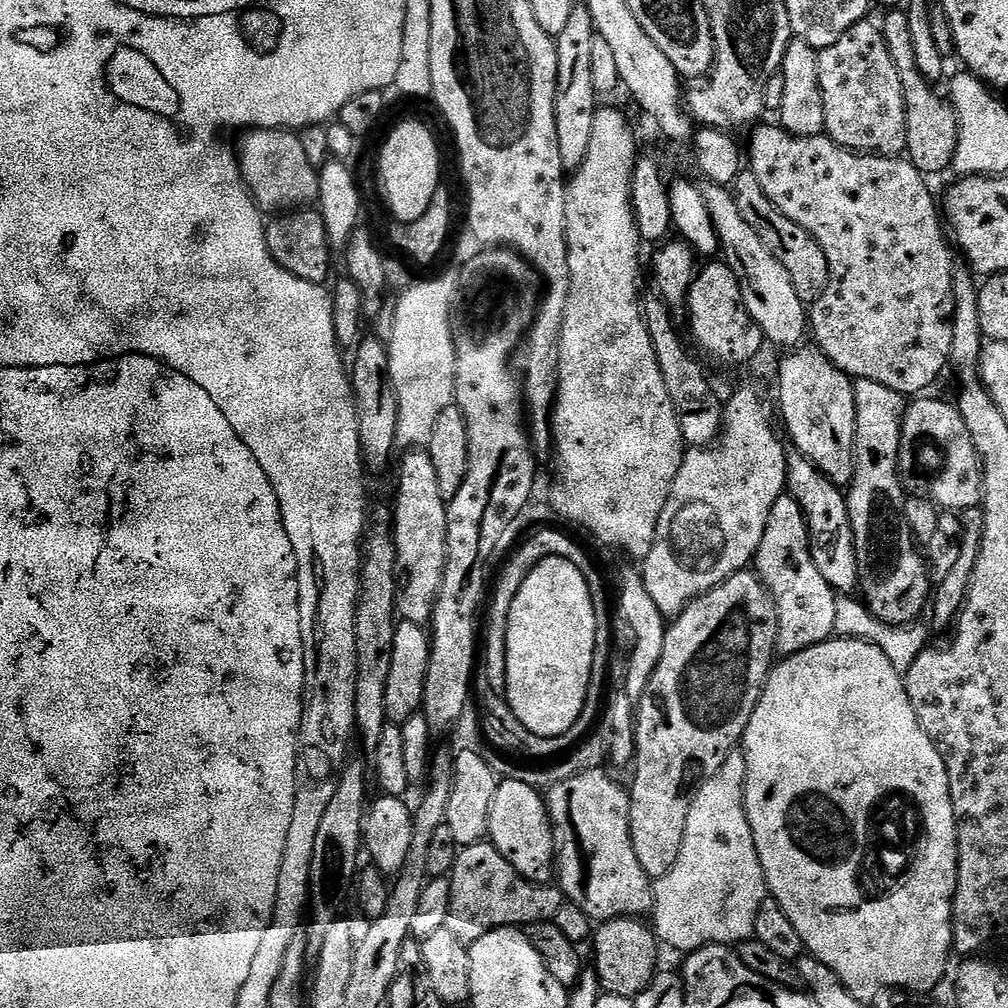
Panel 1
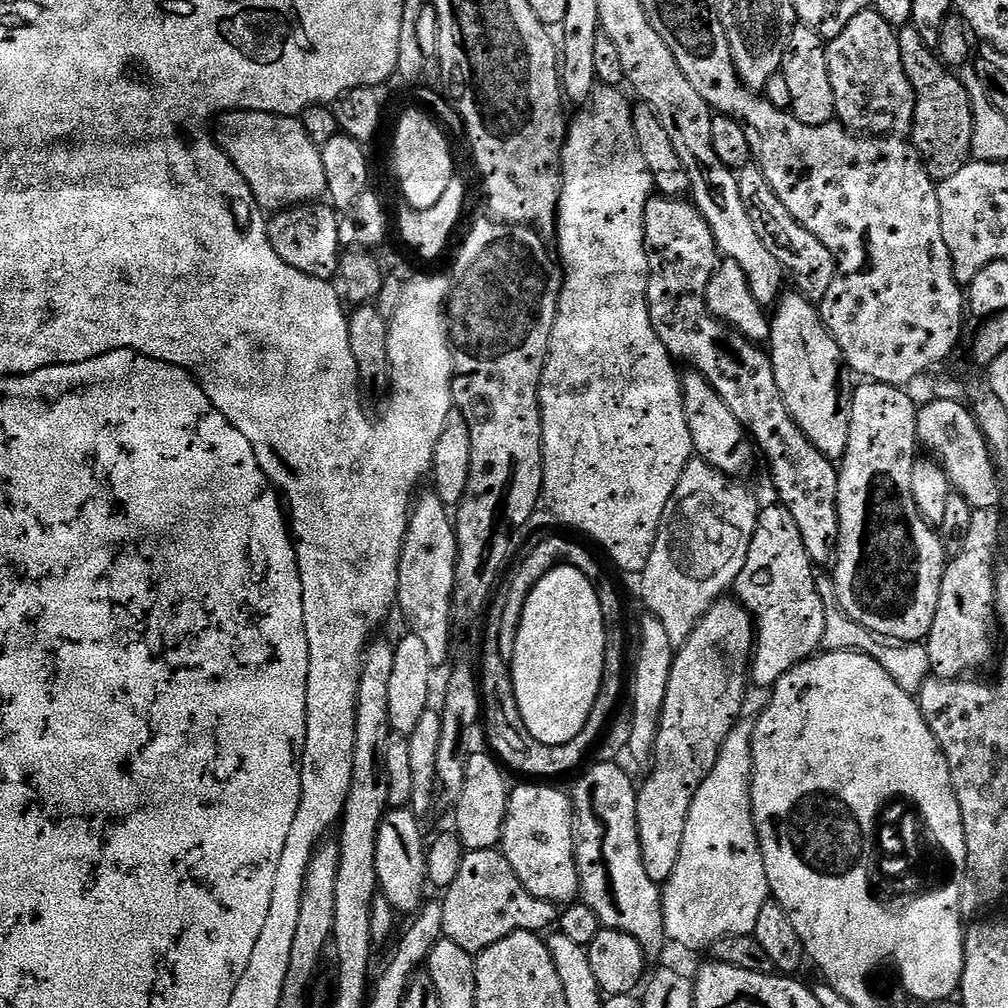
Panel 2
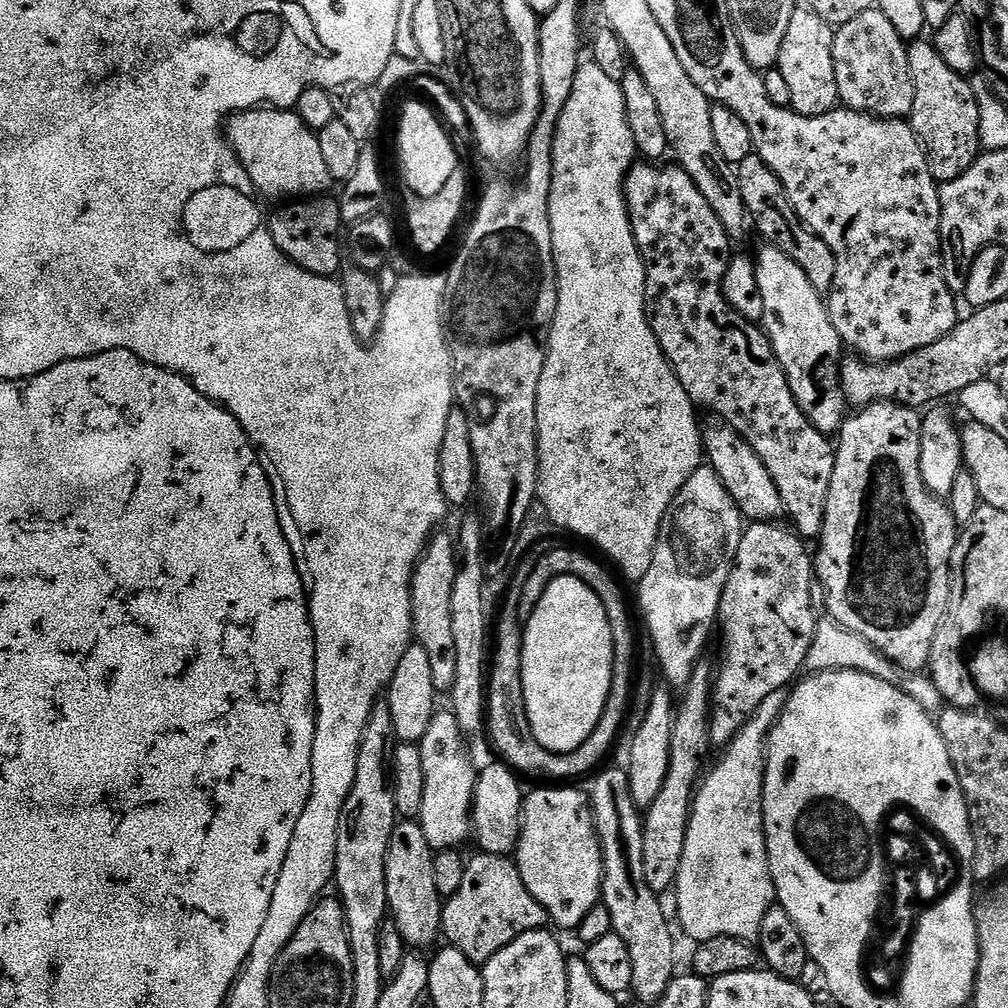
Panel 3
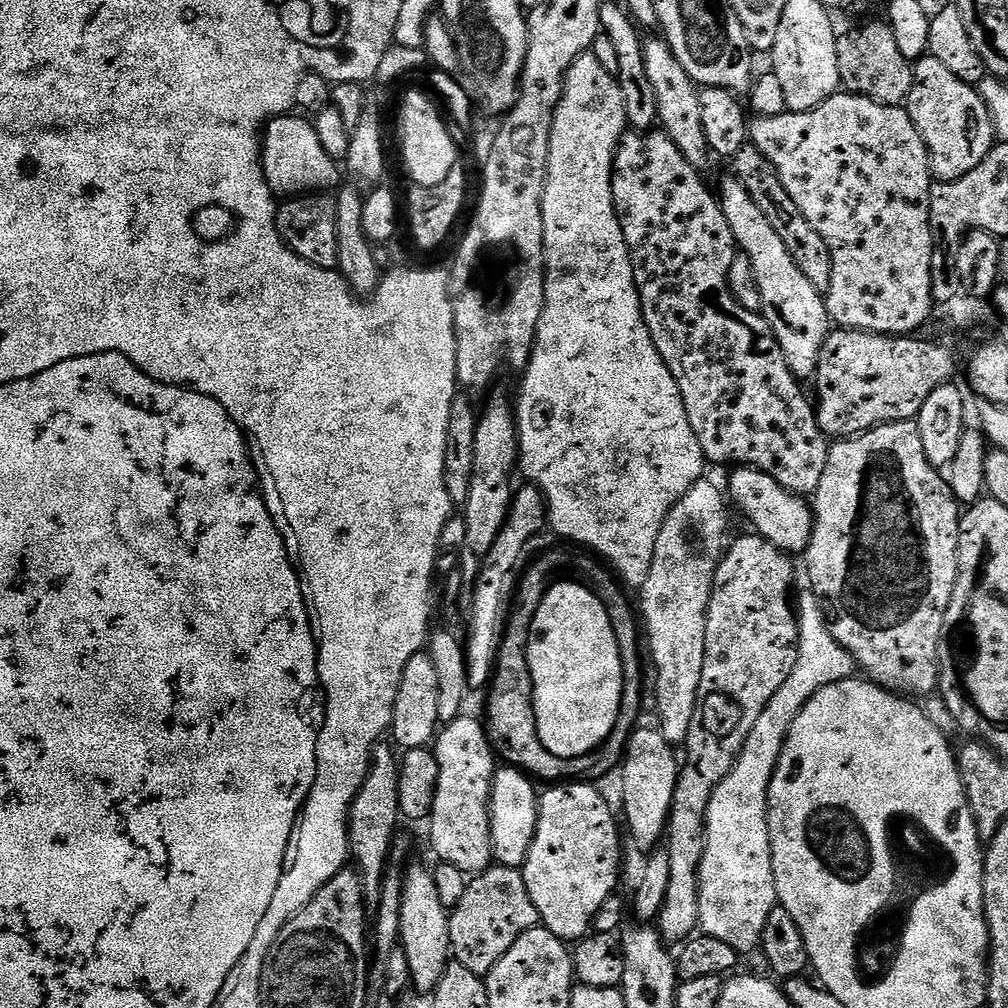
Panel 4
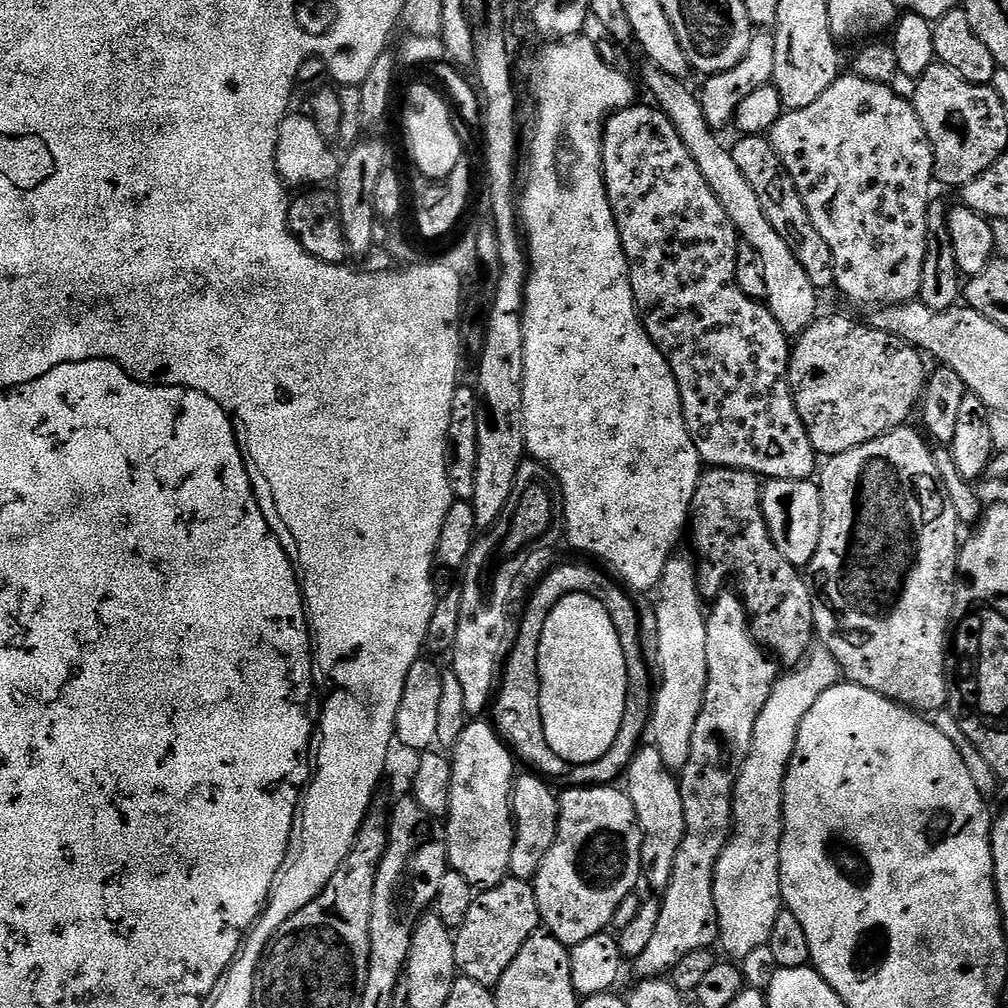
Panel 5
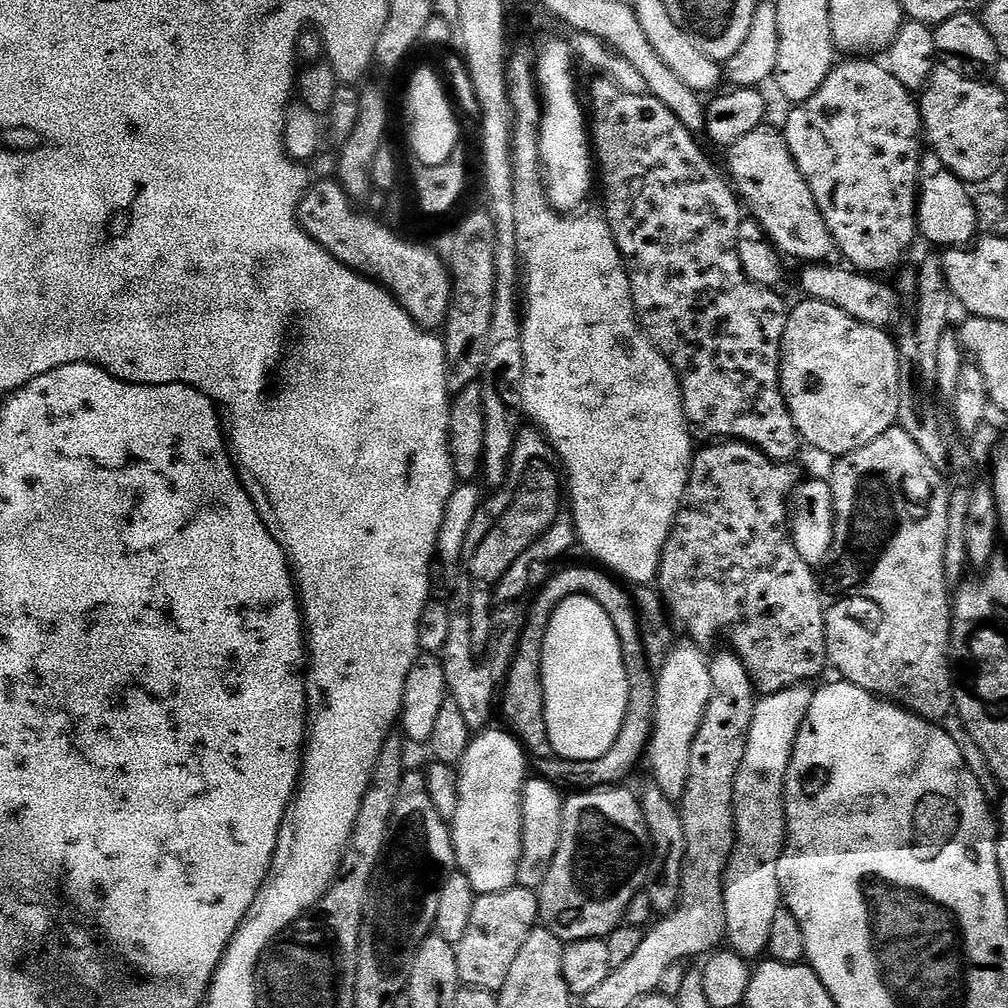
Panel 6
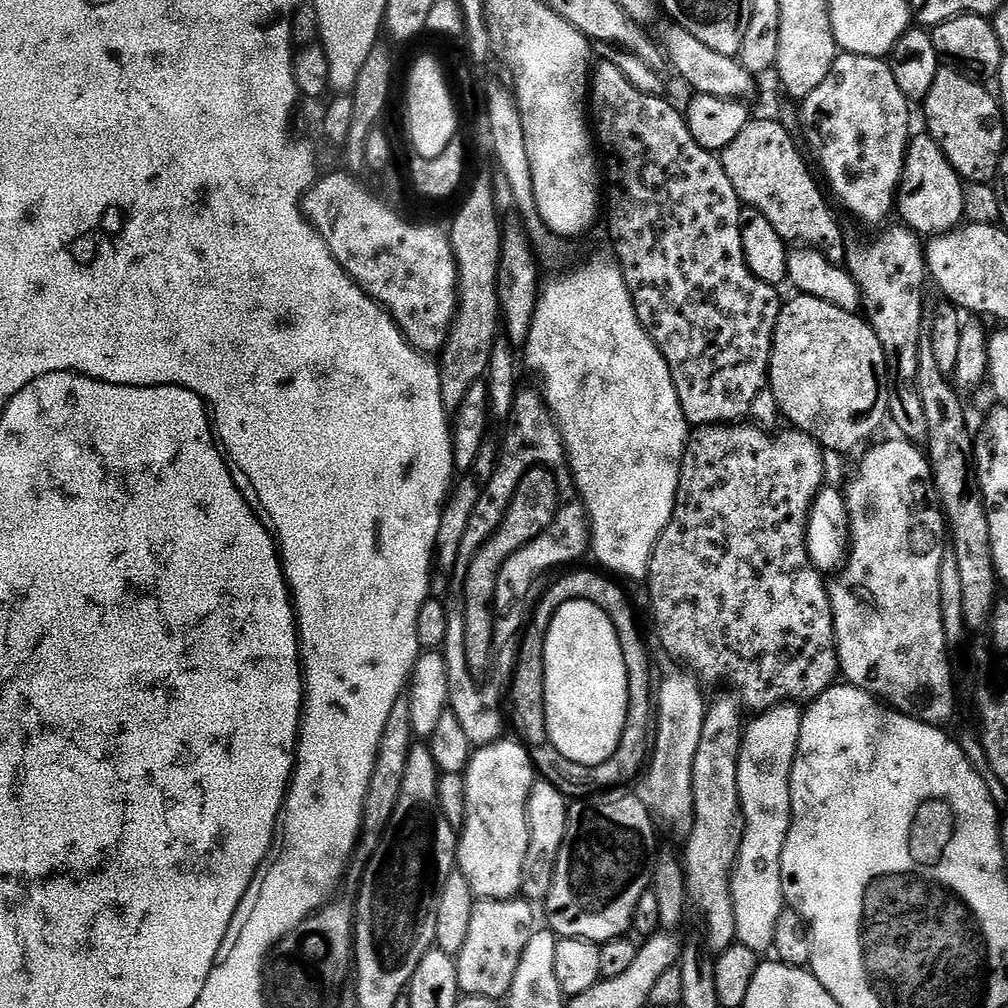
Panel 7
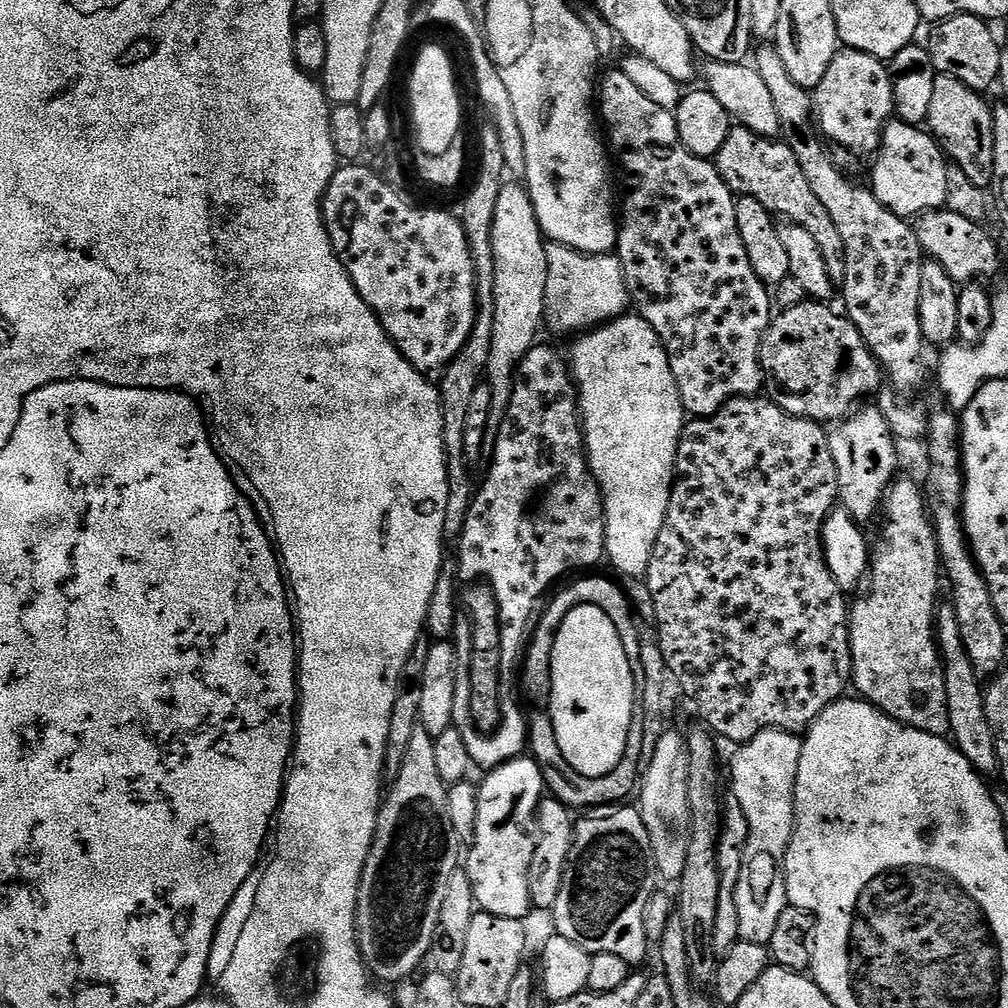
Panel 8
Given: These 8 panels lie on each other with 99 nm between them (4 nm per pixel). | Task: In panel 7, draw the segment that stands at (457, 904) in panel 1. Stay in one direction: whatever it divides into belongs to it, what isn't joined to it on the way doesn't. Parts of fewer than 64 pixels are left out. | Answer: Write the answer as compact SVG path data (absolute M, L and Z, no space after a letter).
M523 898L477 899L474 914L470 914L470 931L466 934L466 942L454 958L458 986L463 995L498 1001L507 997L514 974L518 974L518 962L522 962L522 950L526 950L526 942L530 942L537 927L536 912L532 908L535 907Z

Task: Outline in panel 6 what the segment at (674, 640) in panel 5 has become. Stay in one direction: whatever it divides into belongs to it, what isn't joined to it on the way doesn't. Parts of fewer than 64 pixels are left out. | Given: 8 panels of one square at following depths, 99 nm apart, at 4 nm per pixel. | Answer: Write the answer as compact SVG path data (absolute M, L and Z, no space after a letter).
M691 642L683 643L677 648L675 645L668 652L665 668L656 676L656 719L646 753L647 763L652 763L652 774L656 778L655 787L675 801L679 801L684 795L684 787L690 774L690 750L702 726L702 718L706 714L706 706L712 693L709 657L704 657L700 653L703 651L697 645Z

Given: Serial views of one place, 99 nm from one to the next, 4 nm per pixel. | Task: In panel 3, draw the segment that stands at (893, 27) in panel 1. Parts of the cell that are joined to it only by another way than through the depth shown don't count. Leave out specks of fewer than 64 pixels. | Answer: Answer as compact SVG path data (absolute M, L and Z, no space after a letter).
M921 38L908 47L910 78L914 82L914 110L910 117L916 137L924 145L928 169L937 182L961 176L981 155L978 102L971 83L959 76L938 54L935 43Z

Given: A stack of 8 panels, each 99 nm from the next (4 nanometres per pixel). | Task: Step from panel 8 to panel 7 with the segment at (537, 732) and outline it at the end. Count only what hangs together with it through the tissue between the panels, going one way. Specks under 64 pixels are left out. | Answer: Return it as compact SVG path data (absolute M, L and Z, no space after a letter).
M637 718L624 728L624 733L620 739L618 750L614 750L610 763L606 770L600 768L587 768L578 762L570 762L570 758L563 756L558 749L545 742L535 745L531 749L533 765L546 782L550 782L554 787L569 798L592 798L595 792L604 792L607 788L616 788L619 784L628 784L636 775L645 771L650 760L650 745L646 740L647 722L644 718Z

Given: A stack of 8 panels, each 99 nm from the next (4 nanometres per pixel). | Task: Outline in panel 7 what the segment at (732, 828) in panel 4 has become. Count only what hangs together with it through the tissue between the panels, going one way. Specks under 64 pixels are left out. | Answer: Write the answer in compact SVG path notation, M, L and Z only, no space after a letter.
M781 706L761 712L744 730L744 741L740 743L738 758L738 794L740 809L744 815L744 837L736 868L732 871L732 905L736 939L742 945L758 954L771 953L774 942L774 926L786 910L782 894L782 846L786 846L786 834L792 821L792 799L790 798L790 774L800 741L801 709L796 706Z

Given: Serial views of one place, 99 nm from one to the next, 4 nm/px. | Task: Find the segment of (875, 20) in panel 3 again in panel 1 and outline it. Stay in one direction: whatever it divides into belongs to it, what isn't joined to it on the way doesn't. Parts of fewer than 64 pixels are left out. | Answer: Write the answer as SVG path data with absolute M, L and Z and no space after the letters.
M863 20L856 23L834 44L823 49L818 56L820 62L820 89L824 95L826 122L824 132L838 146L848 148L857 154L869 156L899 157L908 147L908 107L904 97L902 78L890 50L886 46L881 27Z

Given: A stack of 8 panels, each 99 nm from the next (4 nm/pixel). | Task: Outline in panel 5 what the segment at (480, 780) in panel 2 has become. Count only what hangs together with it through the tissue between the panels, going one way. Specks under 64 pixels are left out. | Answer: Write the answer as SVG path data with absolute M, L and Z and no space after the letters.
M517 775L512 785L512 819L516 826L516 841L510 854L508 870L511 879L532 882L535 881L536 871L542 866L542 858L546 858L550 846L556 841L560 802L557 793L552 793L539 775L527 775Z

